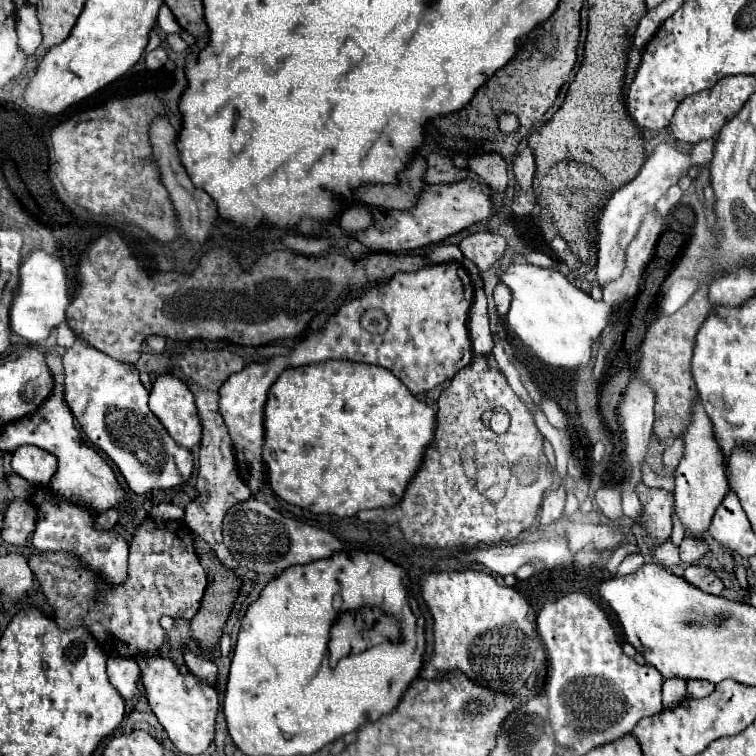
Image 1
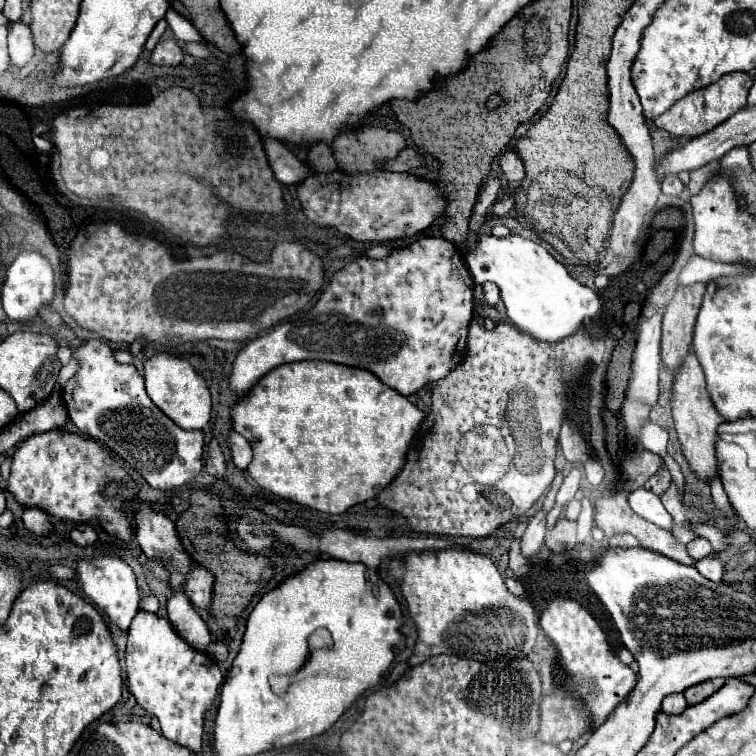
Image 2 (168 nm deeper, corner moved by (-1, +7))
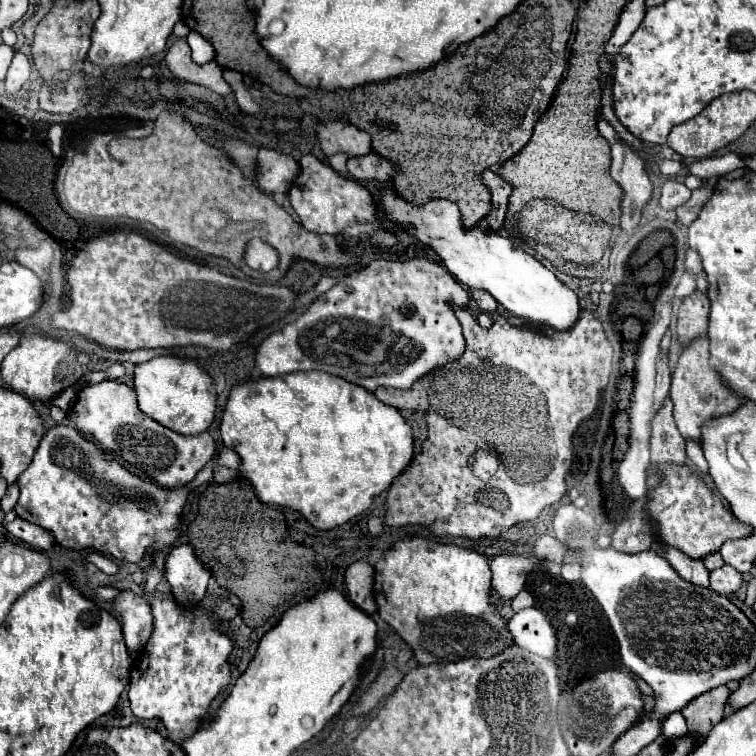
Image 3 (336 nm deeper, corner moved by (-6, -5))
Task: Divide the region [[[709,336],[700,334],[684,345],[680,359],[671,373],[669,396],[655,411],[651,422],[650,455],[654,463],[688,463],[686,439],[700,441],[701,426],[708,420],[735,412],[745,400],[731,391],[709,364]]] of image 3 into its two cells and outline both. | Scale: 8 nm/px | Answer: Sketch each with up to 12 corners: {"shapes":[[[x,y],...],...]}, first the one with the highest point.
{"shapes":[[[709,336],[684,345],[669,397],[678,431],[708,420],[745,400],[709,364]],[[669,396],[651,422],[654,463],[688,463]]]}

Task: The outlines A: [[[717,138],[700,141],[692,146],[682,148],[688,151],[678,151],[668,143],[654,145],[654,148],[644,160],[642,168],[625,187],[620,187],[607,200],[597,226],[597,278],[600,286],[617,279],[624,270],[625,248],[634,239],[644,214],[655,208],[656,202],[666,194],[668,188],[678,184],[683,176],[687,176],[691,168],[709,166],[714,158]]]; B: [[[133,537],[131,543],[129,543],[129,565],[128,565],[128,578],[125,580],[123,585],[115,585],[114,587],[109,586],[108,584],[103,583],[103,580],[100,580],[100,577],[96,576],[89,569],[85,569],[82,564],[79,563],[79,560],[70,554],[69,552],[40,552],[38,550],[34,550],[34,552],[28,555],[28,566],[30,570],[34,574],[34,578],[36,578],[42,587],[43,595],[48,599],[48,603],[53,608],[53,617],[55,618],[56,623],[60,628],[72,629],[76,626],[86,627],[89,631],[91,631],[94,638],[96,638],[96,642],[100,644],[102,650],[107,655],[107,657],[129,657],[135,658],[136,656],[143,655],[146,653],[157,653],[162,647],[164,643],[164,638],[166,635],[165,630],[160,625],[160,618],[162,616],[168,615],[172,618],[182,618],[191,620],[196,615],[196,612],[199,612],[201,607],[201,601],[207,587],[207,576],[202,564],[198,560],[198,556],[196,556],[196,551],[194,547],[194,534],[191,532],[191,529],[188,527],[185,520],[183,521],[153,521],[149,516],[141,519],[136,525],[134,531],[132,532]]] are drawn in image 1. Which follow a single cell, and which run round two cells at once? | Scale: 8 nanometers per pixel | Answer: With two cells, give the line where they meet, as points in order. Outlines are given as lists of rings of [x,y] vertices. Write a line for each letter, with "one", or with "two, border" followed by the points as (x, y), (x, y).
A: one
B: one

